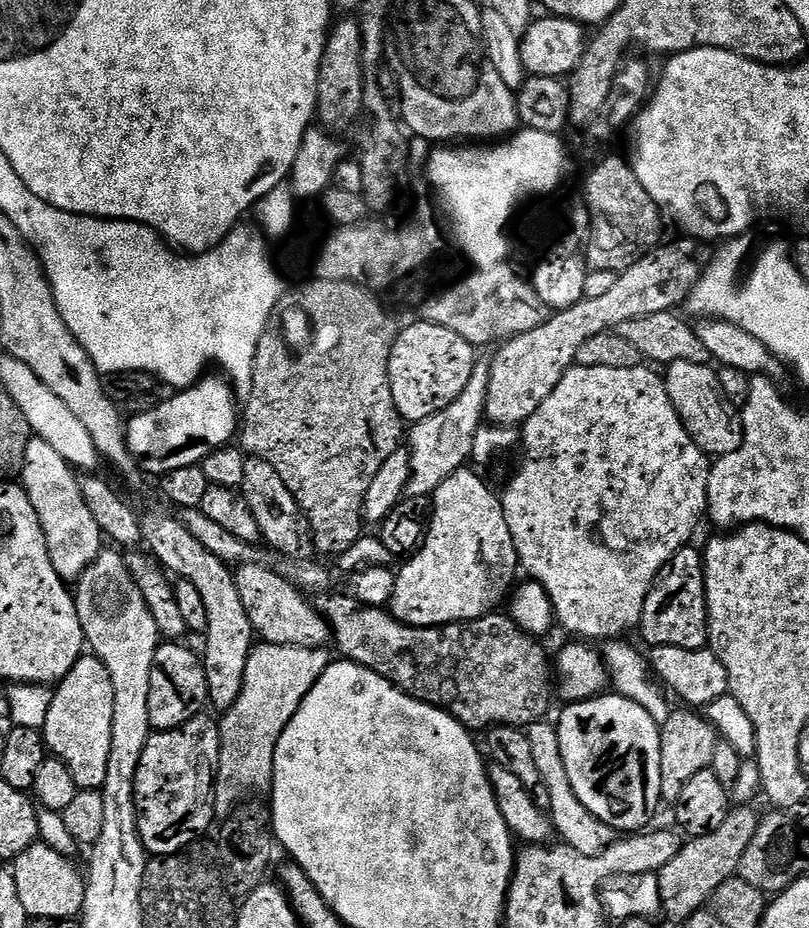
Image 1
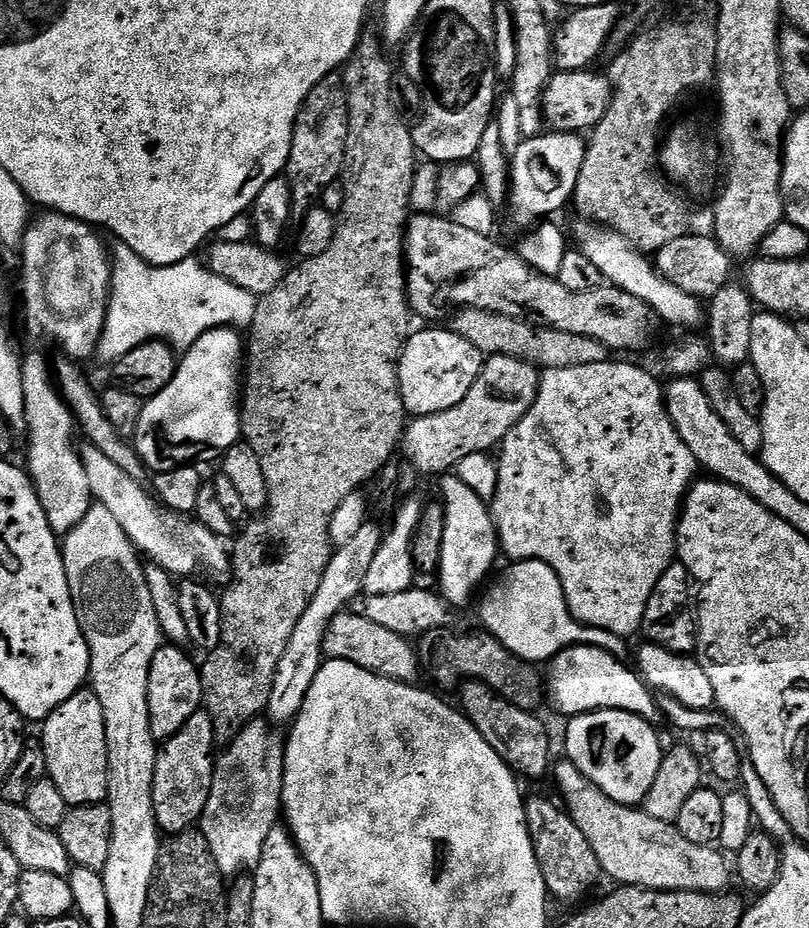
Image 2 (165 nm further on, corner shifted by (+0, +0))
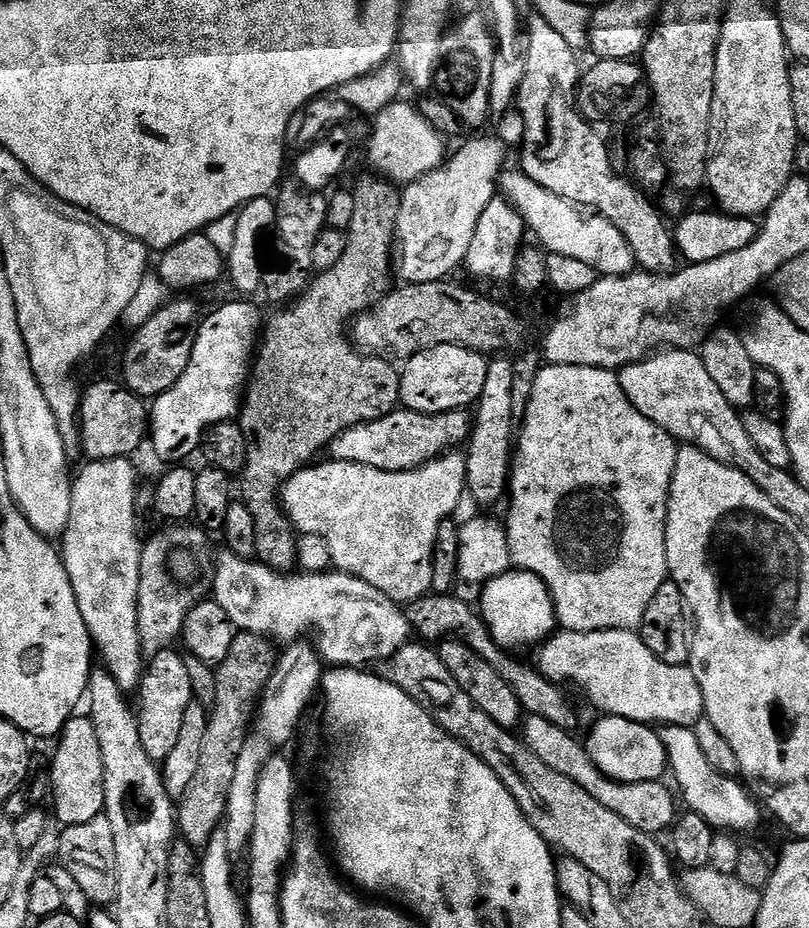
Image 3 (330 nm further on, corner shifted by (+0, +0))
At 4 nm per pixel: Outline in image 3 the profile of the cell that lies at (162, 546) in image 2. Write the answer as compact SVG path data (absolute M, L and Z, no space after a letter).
M227 550L215 557L216 572L212 575L211 595L226 610L226 618L241 632L267 636L287 646L295 644L307 632L316 635L314 647L325 665L338 668L367 669L367 664L383 665L402 645L409 643L410 629L405 609L394 603L382 590L374 590L370 582L362 582L347 572L329 570L315 574L281 574L255 559L243 560Z

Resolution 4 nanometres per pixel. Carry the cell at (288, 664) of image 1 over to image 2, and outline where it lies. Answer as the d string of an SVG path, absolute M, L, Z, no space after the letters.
M267 719L251 720L225 747L228 749L221 756L219 753L212 769L210 798L206 798L206 810L199 818L198 830L204 835L206 842L210 842L210 854L214 854L214 862L218 862L218 870L225 878L239 877L241 874L247 873L244 872L247 868L248 871L255 870L262 858L262 846L266 846L266 838L270 834L270 830L274 830L281 819L286 740L275 730L277 731Z

